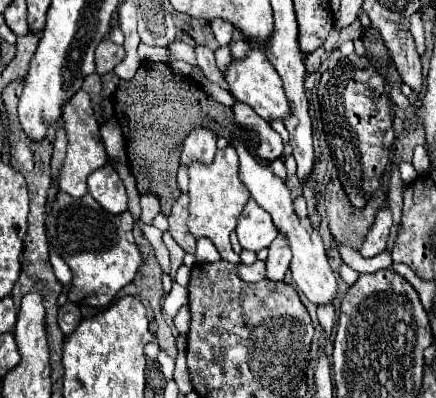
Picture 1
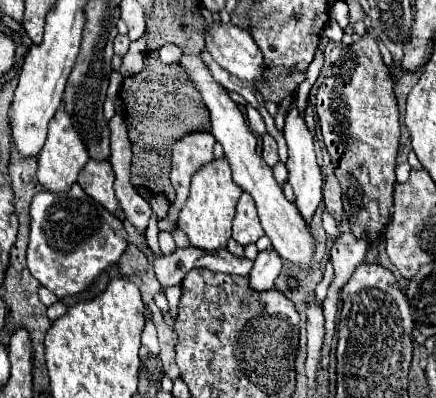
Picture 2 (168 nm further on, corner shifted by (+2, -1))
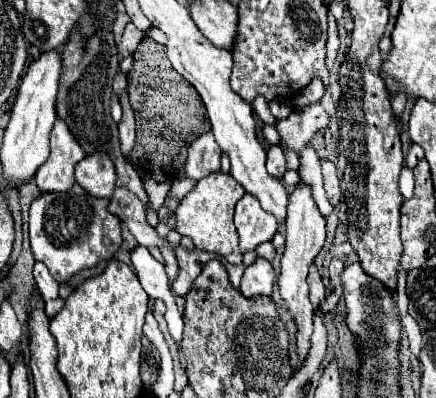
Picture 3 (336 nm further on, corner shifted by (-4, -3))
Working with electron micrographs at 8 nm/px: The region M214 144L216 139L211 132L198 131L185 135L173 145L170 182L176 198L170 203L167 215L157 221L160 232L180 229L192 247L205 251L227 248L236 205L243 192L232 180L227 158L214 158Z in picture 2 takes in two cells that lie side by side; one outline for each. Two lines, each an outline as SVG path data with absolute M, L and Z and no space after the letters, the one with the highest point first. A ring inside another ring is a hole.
M198 131L179 139L172 149L170 182L176 198L170 203L168 213L158 220L160 232L171 232L177 228L177 219L189 195L191 178L198 169L213 161L216 139L209 131Z
M227 158L213 159L192 175L189 195L178 215L177 229L186 234L192 247L205 251L226 249L231 239L236 205L242 192L232 180Z

